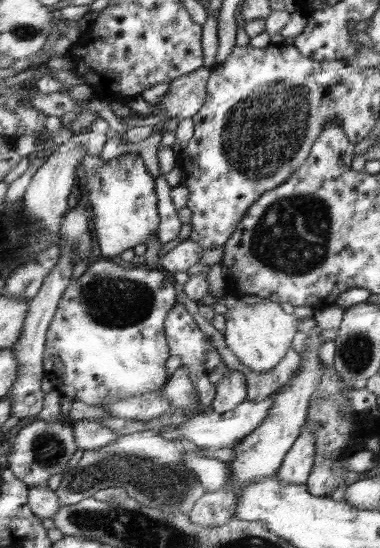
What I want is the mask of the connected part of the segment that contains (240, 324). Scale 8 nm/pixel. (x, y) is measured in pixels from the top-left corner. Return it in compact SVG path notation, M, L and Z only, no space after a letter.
M270 299L255 304L238 302L234 308L227 309L224 316L226 328L223 335L228 348L244 366L260 373L272 370L284 358L298 324L293 314L286 314L280 303Z

